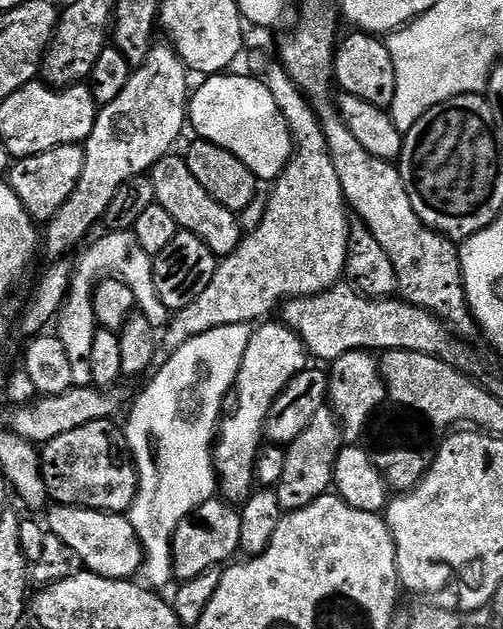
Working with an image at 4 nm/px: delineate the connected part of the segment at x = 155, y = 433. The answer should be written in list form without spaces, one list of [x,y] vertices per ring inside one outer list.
[[[246,323],[222,325],[218,329],[210,329],[186,341],[186,345],[171,352],[167,356],[168,360],[164,364],[161,362],[155,368],[154,374],[147,380],[149,383],[145,385],[144,392],[137,399],[135,396],[127,412],[128,424],[123,424],[122,430],[128,441],[128,449],[132,452],[132,459],[136,463],[138,486],[132,506],[128,508],[126,514],[142,541],[144,550],[142,575],[143,578],[148,578],[146,583],[149,588],[164,589],[160,587],[166,586],[170,581],[173,582],[172,539],[176,535],[178,525],[182,525],[182,521],[190,512],[198,509],[198,505],[210,501],[217,494],[218,459],[214,454],[214,444],[217,442],[218,428],[225,414],[224,402],[227,399],[229,402],[233,394],[252,332],[253,328]]]

